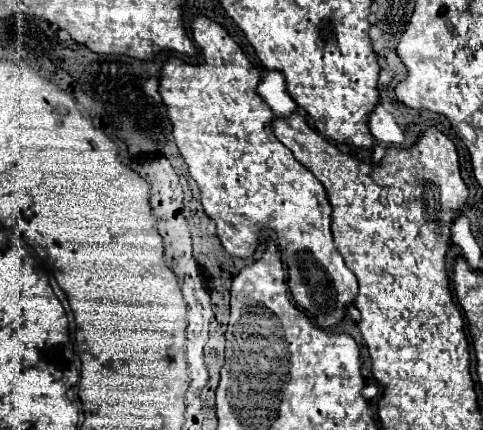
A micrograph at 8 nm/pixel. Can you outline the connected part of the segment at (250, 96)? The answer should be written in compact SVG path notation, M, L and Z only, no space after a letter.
M198 16L192 22L194 42L200 48L202 64L188 64L180 58L170 58L162 68L160 96L168 108L168 118L174 124L174 138L184 156L190 176L200 188L200 200L204 212L216 224L216 234L226 252L232 256L252 256L260 244L260 232L270 228L276 234L278 248L290 276L290 292L296 304L310 314L320 328L334 328L344 320L348 304L358 294L358 280L346 268L340 252L334 246L330 232L332 206L320 180L312 176L294 154L274 136L274 114L258 94L260 72L246 58L242 48L230 38L230 34L206 16Z

